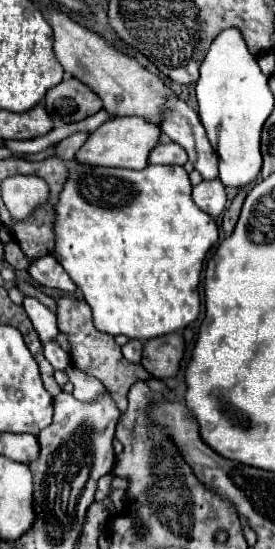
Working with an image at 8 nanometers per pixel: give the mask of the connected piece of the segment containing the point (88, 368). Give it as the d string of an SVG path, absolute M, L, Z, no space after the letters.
M65 296L57 300L59 304L59 330L65 332L69 336L71 342L71 360L75 366L79 366L81 370L85 370L87 374L99 378L103 382L103 386L111 392L113 400L117 402L117 408L121 412L127 410L127 392L131 388L131 384L135 384L137 380L151 380L151 374L141 366L141 364L131 364L123 358L121 348L115 344L111 334L99 332L93 324L93 316L91 316L91 308L85 300L81 298L73 298L73 296Z

